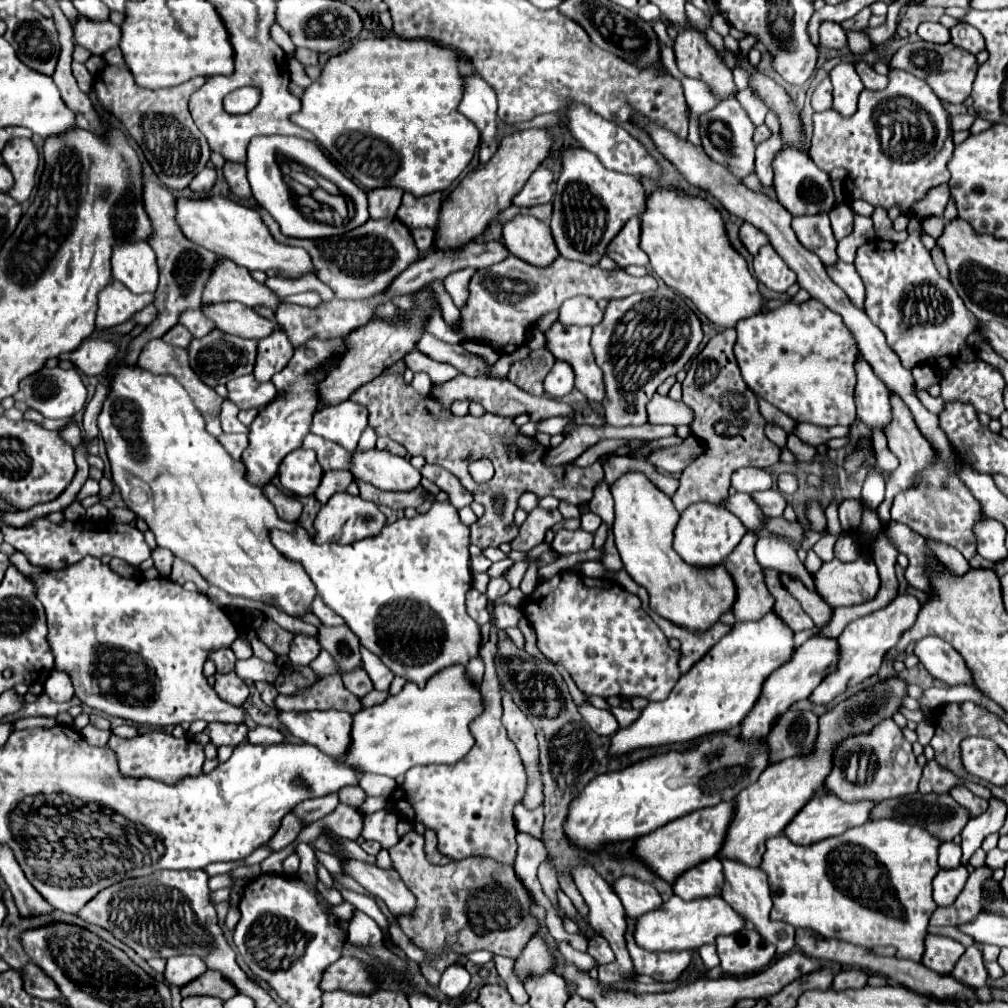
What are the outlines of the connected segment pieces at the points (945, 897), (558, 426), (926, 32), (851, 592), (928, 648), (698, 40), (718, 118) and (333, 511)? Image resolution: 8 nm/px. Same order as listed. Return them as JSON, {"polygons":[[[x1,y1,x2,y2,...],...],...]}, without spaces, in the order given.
{"polygons":[[[964,866,940,870,934,878,934,900,938,906,950,906,956,896,962,892,964,884,968,880,968,870]],[[548,418,548,420,538,422,538,432,550,434,550,436,552,436,552,434,560,434,566,424,568,424,566,418]],[[922,22,918,26,918,36,922,40,928,42,936,42,936,44,946,44,950,42,950,32,942,26,942,24,932,24,932,22]],[[862,552,854,562,840,562,840,560,830,560,826,564,822,564,822,568,812,576,818,594,832,606,856,606,856,604,864,604,868,600,872,600,880,588,880,576,878,576,878,568,872,560,872,556,868,552]],[[928,636,916,644,914,654,920,658,926,670,946,686,966,684,974,688,974,682,970,682,970,668,966,668,966,662,962,656,958,656,958,652,954,652,950,642,938,636]],[[694,28,680,30,674,40,674,54,678,70,684,76,704,80,722,96,730,96,734,92,732,70,724,64,720,54,712,48,702,32]],[[720,102,714,110,700,116,704,152,712,160,718,160,718,164,726,164,726,168,730,168,730,172,734,172,734,176,738,176,740,180,754,172,754,130,756,126,748,118,748,112,740,106,740,102]],[[348,492,334,494,318,512,314,520,314,540,320,544,352,544,356,540,364,540,370,536,378,536,386,526,386,516,374,502,362,500,360,496,350,496]]]}

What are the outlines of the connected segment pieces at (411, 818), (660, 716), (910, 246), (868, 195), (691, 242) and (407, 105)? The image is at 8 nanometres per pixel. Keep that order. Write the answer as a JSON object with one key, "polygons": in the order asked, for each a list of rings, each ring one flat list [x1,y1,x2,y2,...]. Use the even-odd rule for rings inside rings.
{"polygons":[[[488,599,487,610,490,615,490,637,488,642,480,648,480,656,486,664,484,680,480,684,482,692,482,716,472,720,470,730,472,736,476,738,474,748,468,752,466,758,462,758,454,766,414,766,406,774,406,782,394,790,394,794,388,798,390,806,400,812,400,816,408,822,422,822,428,830,436,832,438,838,438,852,442,856,448,856,450,860,460,860,464,856,478,856,478,858,492,858,498,860,500,864,510,864,514,866,516,862,516,824,514,824,514,808,522,804,522,796,526,794,526,770,522,768,522,758,518,756,518,750,514,748,514,742,508,738,504,726,500,724,502,716,502,704,500,704,500,684,498,684,498,674,494,672,494,654,496,654,496,626,494,624,494,604]],[[768,612,762,620,756,620,756,622,738,622,734,626,734,630,728,632,718,644,714,644,702,660,698,660,686,674,680,676,674,690,670,692,670,696,664,702,650,702,628,728,620,728,612,736,612,742,608,748,608,758,624,756,624,754,640,750,640,748,682,744,682,742,692,742,692,740,708,736,708,734,730,732,730,728,734,730,736,726,740,726,744,716,756,704,756,700,760,696,762,682,768,678,768,674,772,670,776,670,778,666,788,662,792,658,792,652,794,652,792,650,792,630,774,612]],[[914,218,910,222,910,236,906,242,888,242,888,240,870,240,862,244,856,252,856,272,860,274,864,286,866,286,866,302,864,302,864,312,870,316,870,320,884,332,888,346,900,356,902,366,912,370,912,364,932,364,938,366,940,370,940,386,942,386,942,398,944,402,950,400,960,400,962,404,972,404,976,412,988,414,992,420,1000,418,1004,412,1002,404,1002,390,1006,386,1002,374,986,364,974,348,966,344,966,338,974,332,974,324,978,324,976,316,964,306,962,298,954,290,954,286,938,274,938,270,932,264,930,252,920,240,920,222]],[[898,68,888,70,888,86,884,90,860,92,858,112,854,116,844,117,832,109,813,114,811,146,808,152,812,154,812,162,826,172,836,166,844,166,848,170,846,190,850,192,850,198,862,198,872,206,890,208,894,204,900,204,908,208,912,202,920,200,928,188,948,182,950,172,946,166,952,158,952,152,954,142,950,114,942,110,940,98,924,80,918,80,916,76,910,76,910,72,902,72]],[[656,186,646,196,646,208,640,214,640,222,642,222,640,248,650,258,650,268,672,290,690,298,696,304,696,308,702,314,706,314,706,318,710,322,714,322,716,326,722,326,722,328,734,328,738,320,754,316,764,310,762,296,758,292,758,282,752,278,742,254,732,246,722,214,706,198,690,196,678,186,666,186,666,188]],[[400,36,360,40,348,52,328,60,320,80,312,82,302,96,302,110,290,120,310,130,330,156,362,186,394,186,414,196,426,196,436,190,448,190,452,182,470,164,478,130,458,112,464,96,464,78,458,70,458,52,438,46,432,40,404,40]]]}

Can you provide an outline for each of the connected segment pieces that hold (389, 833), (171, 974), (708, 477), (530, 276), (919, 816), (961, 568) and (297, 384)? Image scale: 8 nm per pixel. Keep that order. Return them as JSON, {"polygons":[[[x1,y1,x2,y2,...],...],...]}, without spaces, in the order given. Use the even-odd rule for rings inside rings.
{"polygons":[[[386,810,368,814,364,818,362,838,364,840,376,840,382,848,388,850,400,840,396,834,396,824,398,824,398,818]],[[172,956,168,958,166,970,164,970,164,978,174,984,174,986,184,986,190,980,202,976,202,972,206,972,206,964,202,964,200,956]],[[724,330,716,334,690,362,688,374,682,382,682,402,694,410,692,430,708,444,708,450,680,476,680,488,672,496,678,512,700,500,722,504,722,500,728,496,732,472,746,466,770,468,780,460,780,448,764,434,766,420,762,420,762,414,758,412,758,400,740,376,732,352,734,340,736,330]],[[508,256,506,260,484,268,476,270,476,274,470,280,470,300,466,310,462,310,462,322,464,328,462,332,452,332,442,316,440,308,436,308,428,322,426,322,426,332,432,336,438,336,438,340,456,344,464,340,474,340,488,344,500,354,512,354,520,346,526,346,530,338,530,330,536,326,538,318,542,318,546,312,554,312,560,308,560,304,572,296,584,294,594,300,612,300,612,298,622,298,630,296,636,292,646,292,654,290,658,286,656,278,646,274,642,278,634,278,626,274,622,268,614,270,602,270,598,266,588,266,576,260,566,260,564,256,558,256,550,268,534,268,532,264,526,264,524,260,518,260,516,256]],[[910,794,894,800,882,800,874,804,874,812,870,812,870,820,882,820,882,818,894,818,894,820,906,820,910,824,920,824,926,828,932,836,938,836,942,842,944,840,954,840,964,828,964,824,970,820,968,812,954,802,950,794]],[[926,540,926,544,930,544,930,550,932,550,952,572,964,574,964,572,970,568,968,560,966,560,958,550,948,548,946,544,938,544,938,542,934,542,934,540]],[[344,336,332,340,310,340,308,344,294,350,294,356,290,358,290,362,282,372,272,376,272,382,276,384,280,398,266,404,266,408,258,412,256,420,250,426,248,448,242,454,242,462,246,466,246,478,254,486,264,488,264,484,278,474,278,466,284,460,284,456,300,448,304,436,310,432,312,414,320,404,316,396,316,382,312,372,320,368,322,360,342,352,342,348,344,348]]]}

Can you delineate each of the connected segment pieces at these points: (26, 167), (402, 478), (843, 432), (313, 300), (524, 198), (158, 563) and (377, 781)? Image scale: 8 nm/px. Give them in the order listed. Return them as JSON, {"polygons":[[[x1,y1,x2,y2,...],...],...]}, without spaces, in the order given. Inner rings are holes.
{"polygons":[[[14,138,4,146,2,158,14,176,14,188,10,188,10,192,6,192,6,194,22,204,30,198,30,192,34,188,34,174,38,168,38,152,36,152,32,140]],[[354,450,350,472,356,480,370,482,380,490,412,490,420,484,420,472,402,456,388,450]],[[798,424,798,428,796,428,796,436,800,436,804,442,808,442,812,446,818,446,832,438,842,438,848,434,850,434,850,426,826,428,826,426,816,426,816,424]],[[302,292,302,294,296,294,296,296,288,296,286,300,294,302,294,304,300,304,300,306,310,306,310,308,316,306,318,302,322,302,318,292]],[[540,166,524,184,520,194,514,198,514,204,520,208,530,208,536,204,546,204,552,200,554,190,552,190,554,178,552,172,544,166]],[[166,548,152,550,152,560,154,560,156,570,162,576,170,576,170,568,172,568,172,560,174,560,174,554,170,550,166,550]],[[362,774,358,784,368,796,382,796,382,798,388,798,392,794,392,790,396,788,396,780,390,780,386,776,378,776,378,774]]]}

